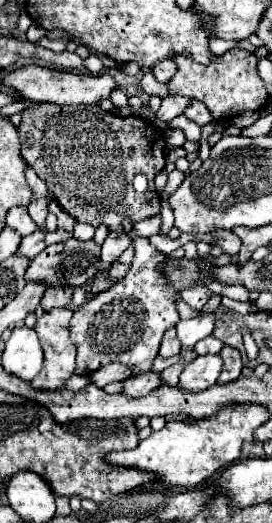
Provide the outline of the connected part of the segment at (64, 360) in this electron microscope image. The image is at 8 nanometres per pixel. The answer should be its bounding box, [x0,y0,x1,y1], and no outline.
[31,309,77,391]

